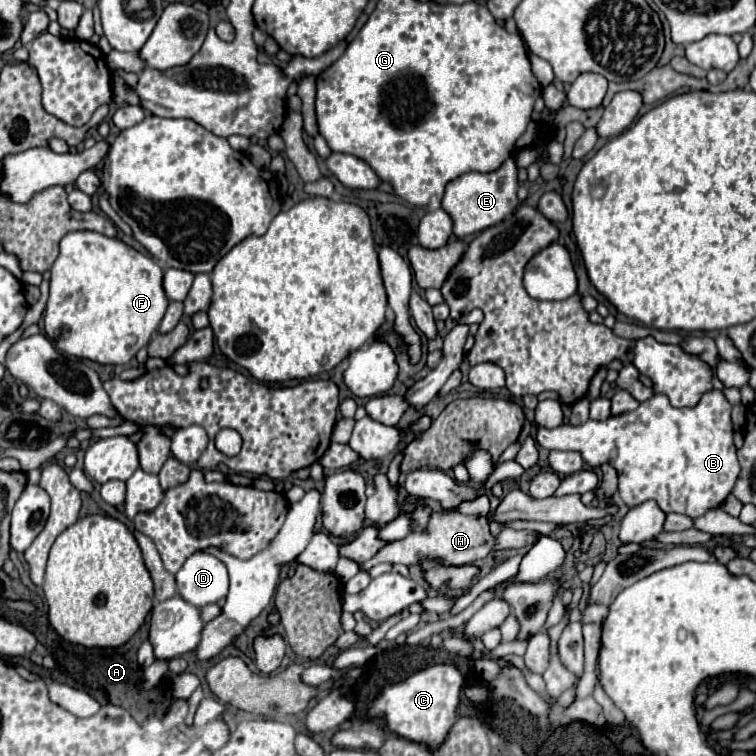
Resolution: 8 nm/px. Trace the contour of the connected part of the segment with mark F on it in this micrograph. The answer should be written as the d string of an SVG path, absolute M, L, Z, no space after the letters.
M69 232L61 240L61 252L50 269L49 300L45 308L45 334L53 346L69 356L87 358L99 364L127 364L147 346L153 332L159 328L169 298L161 286L163 270L147 256L127 246L117 238L107 238L99 232Z

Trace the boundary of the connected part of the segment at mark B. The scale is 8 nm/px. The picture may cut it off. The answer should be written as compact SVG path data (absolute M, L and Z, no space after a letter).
M719 390L703 394L695 408L673 408L667 396L655 394L651 400L641 402L637 410L621 416L609 416L603 422L587 420L581 426L561 424L557 428L541 426L535 432L535 440L547 450L575 450L591 468L597 468L603 462L611 462L619 474L619 494L627 506L637 506L645 500L657 500L663 512L679 512L691 518L699 518L707 510L721 506L727 494L733 490L741 470L735 454L737 448L733 444L731 404Z

